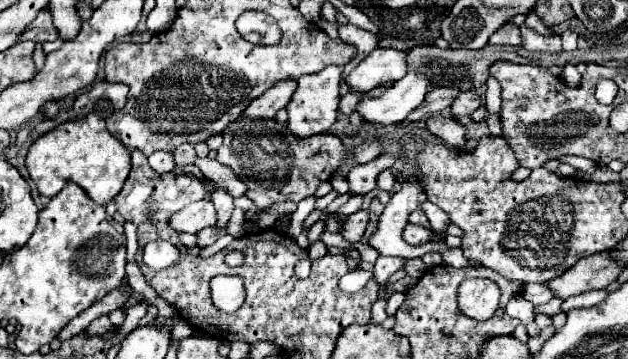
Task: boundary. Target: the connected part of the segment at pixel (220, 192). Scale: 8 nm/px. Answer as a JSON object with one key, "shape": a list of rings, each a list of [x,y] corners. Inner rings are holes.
{"shape":[[[216,187],[216,191],[212,193],[212,203],[214,203],[216,215],[218,215],[216,227],[224,229],[224,227],[228,225],[228,219],[230,219],[230,215],[232,215],[232,211],[234,211],[234,201],[232,201],[232,197],[230,197],[224,189]]]}

